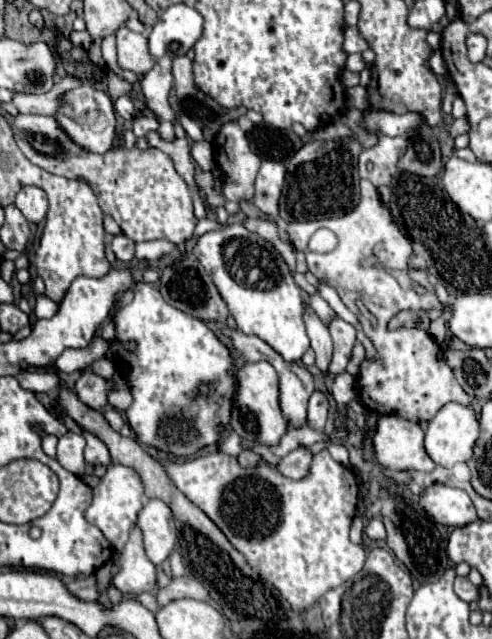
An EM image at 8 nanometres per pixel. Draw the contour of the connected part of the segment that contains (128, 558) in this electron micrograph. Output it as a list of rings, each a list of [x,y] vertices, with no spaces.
[[[133,525],[125,547],[115,551],[113,563],[119,565],[119,573],[113,577],[113,583],[123,595],[133,597],[141,591],[153,591],[155,565],[145,557],[143,533],[137,525]]]

